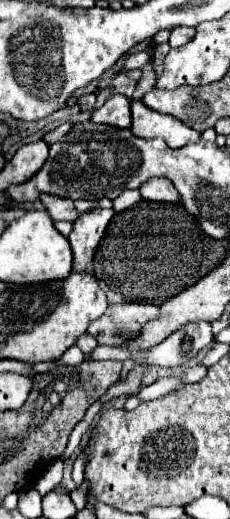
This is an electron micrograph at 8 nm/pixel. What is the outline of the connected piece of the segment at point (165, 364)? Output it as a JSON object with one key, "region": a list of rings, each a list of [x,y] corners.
{"region":[[[193,322],[193,324],[187,324],[181,330],[173,332],[161,344],[157,344],[153,348],[147,348],[147,350],[123,350],[123,348],[119,350],[119,348],[111,348],[111,346],[97,346],[95,352],[93,352],[93,356],[85,356],[77,346],[73,346],[73,348],[69,348],[63,354],[61,360],[36,363],[33,365],[33,371],[35,374],[48,372],[61,364],[77,366],[79,362],[85,362],[85,360],[135,360],[135,362],[143,362],[143,364],[151,364],[151,366],[161,366],[161,368],[177,368],[177,366],[183,366],[183,362],[187,362],[193,356],[197,356],[197,352],[203,350],[203,348],[207,348],[211,342],[213,342],[211,324],[209,322]]]}

